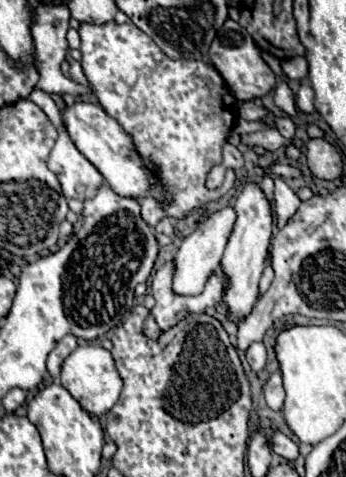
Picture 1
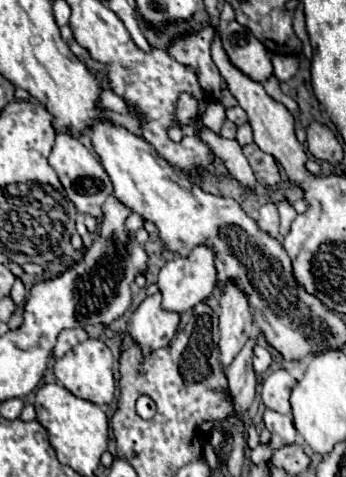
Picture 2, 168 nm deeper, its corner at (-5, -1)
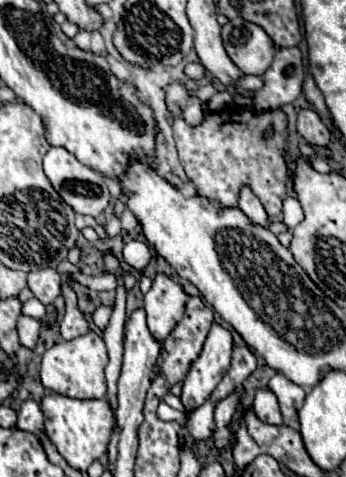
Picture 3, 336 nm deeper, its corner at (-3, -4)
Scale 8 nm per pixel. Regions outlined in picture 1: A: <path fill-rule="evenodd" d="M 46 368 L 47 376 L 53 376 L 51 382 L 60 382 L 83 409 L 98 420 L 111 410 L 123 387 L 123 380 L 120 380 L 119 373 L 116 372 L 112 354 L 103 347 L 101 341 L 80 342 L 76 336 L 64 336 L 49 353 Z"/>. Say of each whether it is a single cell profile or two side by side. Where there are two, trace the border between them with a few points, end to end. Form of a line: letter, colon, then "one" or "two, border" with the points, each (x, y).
A: two, border (79, 341), (64, 358), (59, 369), (59, 381)

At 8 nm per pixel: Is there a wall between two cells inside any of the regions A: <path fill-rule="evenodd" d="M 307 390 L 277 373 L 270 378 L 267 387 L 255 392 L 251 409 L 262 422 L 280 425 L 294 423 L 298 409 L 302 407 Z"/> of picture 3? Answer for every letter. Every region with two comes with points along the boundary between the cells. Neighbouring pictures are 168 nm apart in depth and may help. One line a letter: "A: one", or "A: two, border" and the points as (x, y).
A: two, border (266, 387), (277, 400), (283, 422)

